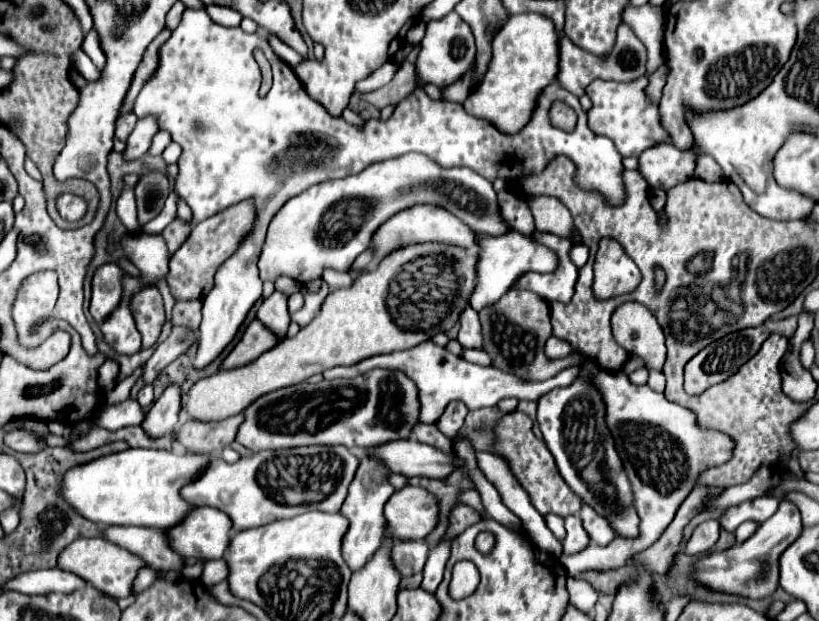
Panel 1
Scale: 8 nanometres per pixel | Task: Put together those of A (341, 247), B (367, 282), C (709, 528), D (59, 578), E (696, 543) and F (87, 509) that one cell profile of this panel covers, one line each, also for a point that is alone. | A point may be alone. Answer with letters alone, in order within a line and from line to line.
A
B
C E
D
F

